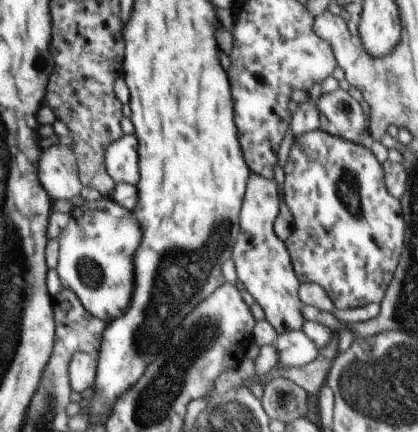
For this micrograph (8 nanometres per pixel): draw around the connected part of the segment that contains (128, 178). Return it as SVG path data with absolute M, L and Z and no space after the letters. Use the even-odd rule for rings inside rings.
M132 133L123 134L106 147L105 165L115 183L138 184L138 145L137 136Z

